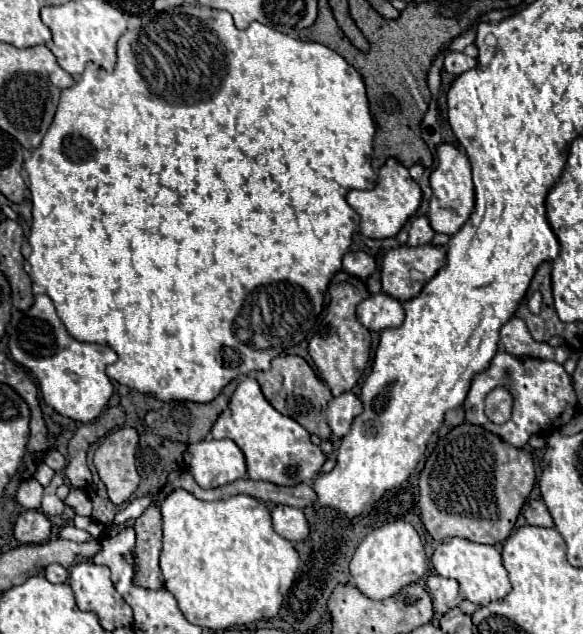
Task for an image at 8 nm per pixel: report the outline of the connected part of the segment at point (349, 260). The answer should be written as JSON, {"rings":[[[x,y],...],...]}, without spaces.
{"rings":[[[364,251],[346,253],[342,259],[342,269],[346,273],[352,273],[354,277],[360,277],[362,281],[366,281],[376,271],[376,261],[370,255],[366,255]]]}

